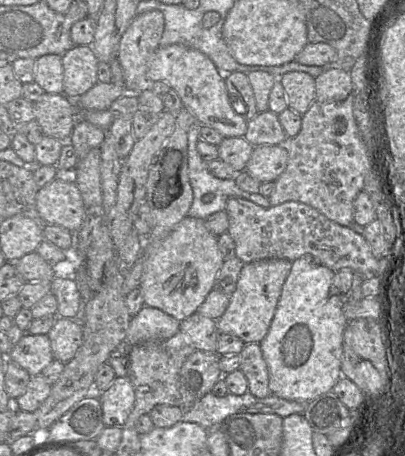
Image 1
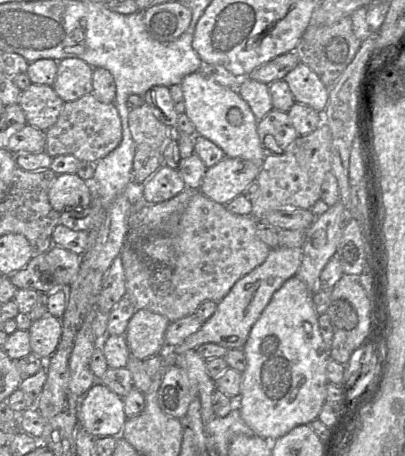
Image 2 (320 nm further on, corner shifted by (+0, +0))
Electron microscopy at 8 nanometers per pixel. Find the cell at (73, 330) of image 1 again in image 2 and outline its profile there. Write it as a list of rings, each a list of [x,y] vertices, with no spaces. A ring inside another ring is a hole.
[[[47,313],[29,328],[30,347],[34,354],[47,360],[57,349],[62,335],[62,321]]]

